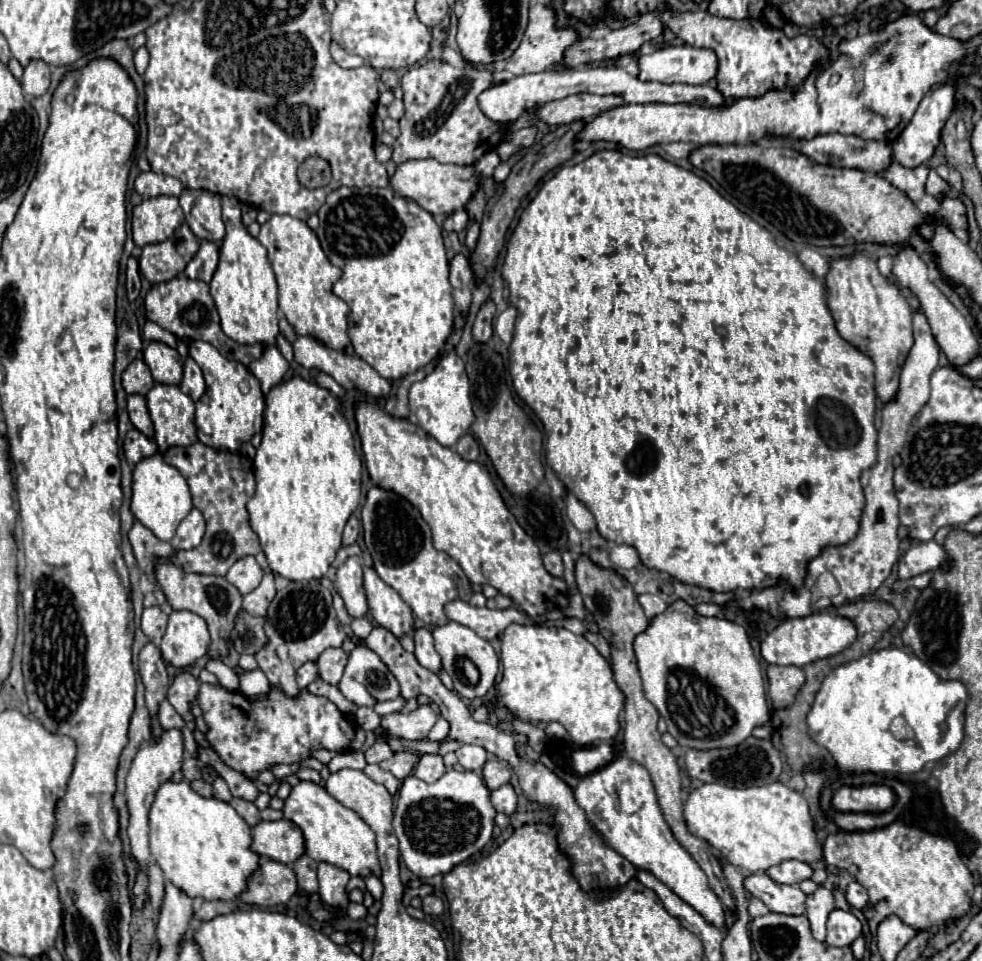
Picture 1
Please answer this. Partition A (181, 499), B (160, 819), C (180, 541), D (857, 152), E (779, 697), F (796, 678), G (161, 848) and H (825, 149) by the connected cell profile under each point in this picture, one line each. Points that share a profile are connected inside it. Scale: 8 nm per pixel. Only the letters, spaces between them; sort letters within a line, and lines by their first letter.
A
B G
C
D H
E F

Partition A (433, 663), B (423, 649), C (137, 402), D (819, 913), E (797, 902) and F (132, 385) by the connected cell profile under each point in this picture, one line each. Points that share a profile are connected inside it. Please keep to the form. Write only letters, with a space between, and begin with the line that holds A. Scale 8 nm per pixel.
A B
C
D
E
F

